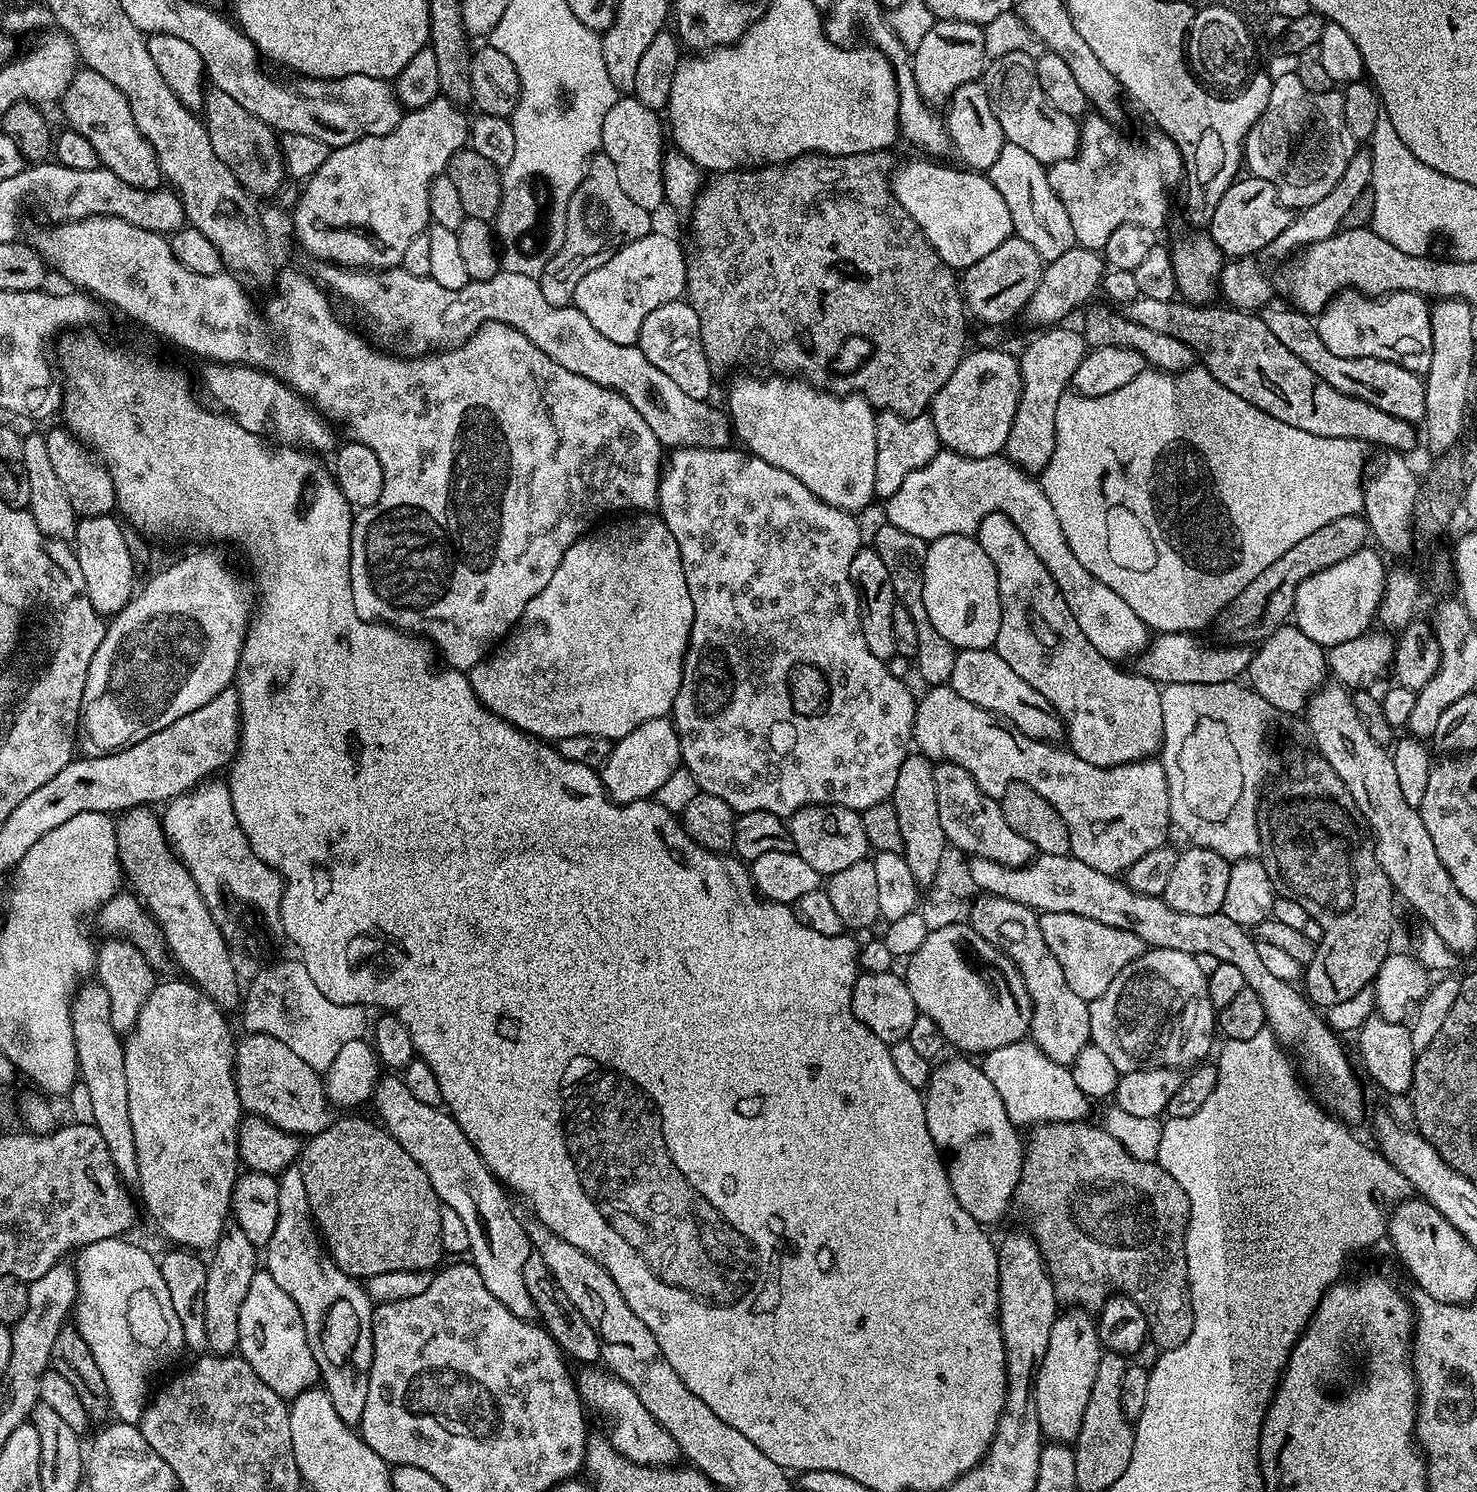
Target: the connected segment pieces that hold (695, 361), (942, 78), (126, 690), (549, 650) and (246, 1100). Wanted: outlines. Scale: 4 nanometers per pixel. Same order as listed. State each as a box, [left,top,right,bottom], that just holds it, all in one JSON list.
[[638,299,714,401],[910,20,986,109],[78,552,254,756],[467,514,694,742],[234,1034,334,1138]]

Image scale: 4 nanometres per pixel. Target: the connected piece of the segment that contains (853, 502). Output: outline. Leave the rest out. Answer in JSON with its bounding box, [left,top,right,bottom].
[727,374,876,514]

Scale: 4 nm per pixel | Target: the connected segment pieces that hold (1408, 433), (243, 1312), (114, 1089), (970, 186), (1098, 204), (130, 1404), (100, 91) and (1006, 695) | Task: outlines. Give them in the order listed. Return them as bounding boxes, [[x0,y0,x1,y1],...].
[[1126,295,1416,454],[238,1270,321,1398],[70,982,136,1181],[890,158,1014,270],[1047,115,1184,250],[74,1238,186,1425],[62,70,162,190],[950,648,1065,742]]

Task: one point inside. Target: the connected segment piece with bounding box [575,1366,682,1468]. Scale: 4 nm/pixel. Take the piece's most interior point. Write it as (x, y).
(633, 1431)

